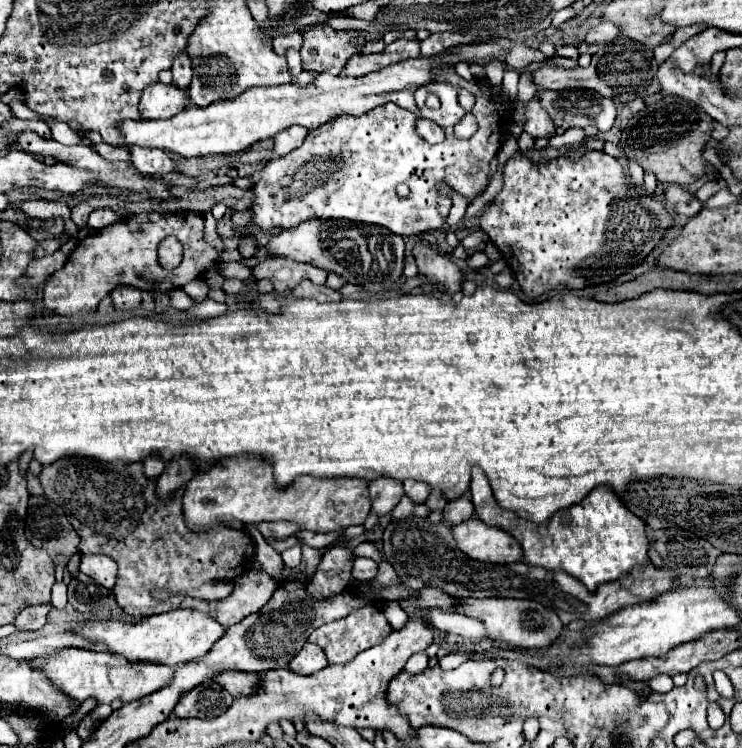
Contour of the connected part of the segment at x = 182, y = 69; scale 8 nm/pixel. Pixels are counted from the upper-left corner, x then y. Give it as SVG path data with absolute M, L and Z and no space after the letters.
M181 52L181 54L173 60L173 66L171 66L173 84L175 84L179 90L187 90L189 80L191 80L191 76L193 76L191 60L189 60L189 56L185 56L185 54L187 54L187 52Z

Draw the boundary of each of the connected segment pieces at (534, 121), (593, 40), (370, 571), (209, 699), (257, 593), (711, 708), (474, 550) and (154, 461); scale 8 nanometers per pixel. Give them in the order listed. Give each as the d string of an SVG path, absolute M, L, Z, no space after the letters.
M537 90L535 96L523 108L523 116L525 116L525 120L523 120L523 132L527 132L531 138L555 136L555 124L553 124L551 116L547 114L547 110L539 102L539 94L541 92L543 90Z
M601 22L599 26L595 26L595 28L591 28L589 32L587 32L587 36L585 36L585 44L587 46L593 46L593 44L607 44L607 42L611 42L613 38L617 38L619 36L619 28L615 26L615 24L611 24L611 22Z
M355 558L353 560L353 576L357 580L373 580L377 576L377 562L369 558Z
M199 684L197 688L185 692L177 702L173 714L177 718L215 718L225 712L233 702L233 696L221 688L221 684Z
M247 572L245 576L239 576L235 580L235 590L231 592L231 596L227 596L217 604L217 614L215 614L217 622L229 628L231 624L237 624L245 616L259 612L267 604L275 588L277 584L267 572L261 574Z
M709 704L707 708L707 720L709 726L711 726L711 728L715 728L715 730L717 730L717 728L721 728L721 726L724 725L725 715L718 704Z
M469 518L451 528L453 538L461 552L471 560L491 562L491 564L509 564L521 560L521 546L513 536L503 530L485 526L479 518Z
M149 458L149 460L143 462L143 466L145 466L145 476L151 478L151 480L155 480L165 468L165 464L159 458Z

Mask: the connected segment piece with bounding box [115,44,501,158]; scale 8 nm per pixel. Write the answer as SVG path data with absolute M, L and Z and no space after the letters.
M481 44L481 46L461 46L457 56L443 58L443 60L403 60L401 64L391 64L381 72L371 72L365 76L333 76L333 74L319 74L309 86L261 86L249 88L235 100L219 100L205 108L193 106L181 110L177 116L167 120L123 120L117 124L117 132L123 136L123 146L155 146L165 152L173 152L179 156L205 156L205 154L231 154L249 148L257 140L273 138L283 128L293 124L303 128L317 128L333 116L339 114L365 114L385 102L395 102L401 108L411 112L419 112L413 100L413 92L431 82L435 76L429 74L433 64L449 64L455 66L459 60L477 62L501 58L501 48L495 44Z

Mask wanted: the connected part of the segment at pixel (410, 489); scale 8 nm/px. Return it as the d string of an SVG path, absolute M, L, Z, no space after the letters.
M405 480L405 494L415 502L415 504L423 504L429 498L431 488L425 482L417 482L417 480Z

